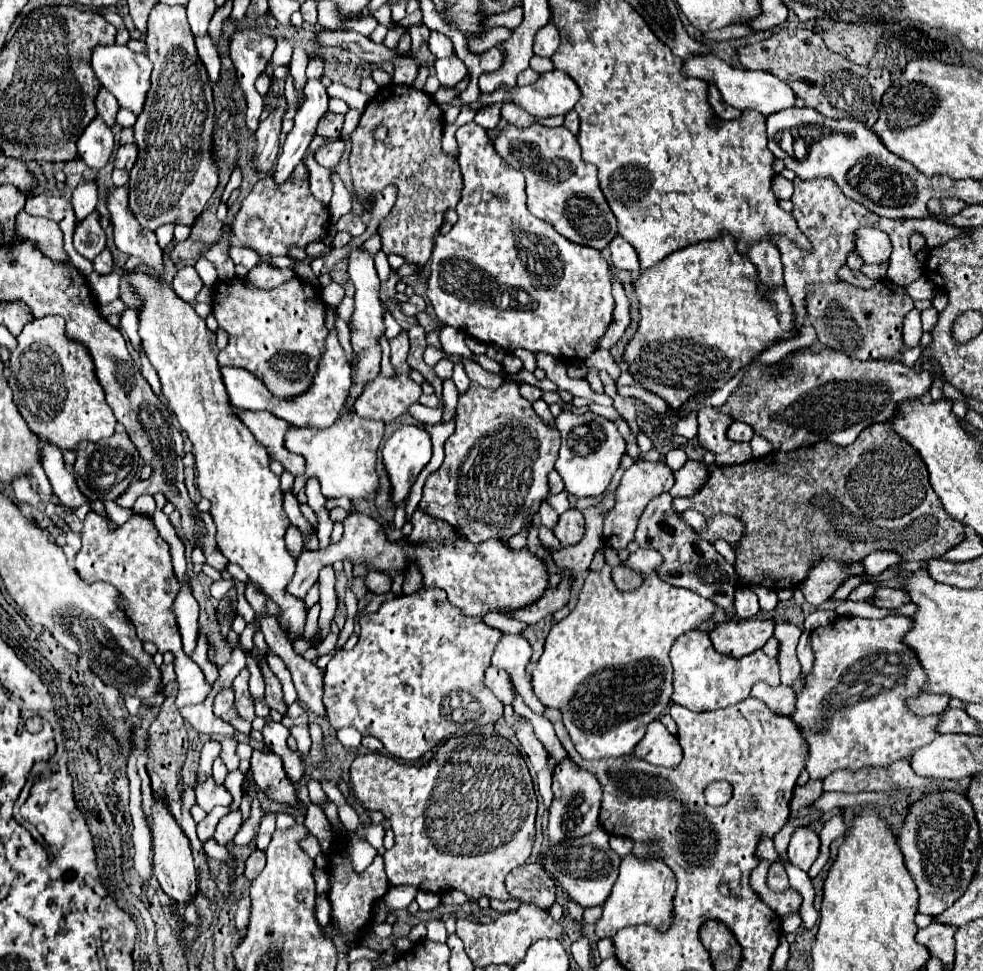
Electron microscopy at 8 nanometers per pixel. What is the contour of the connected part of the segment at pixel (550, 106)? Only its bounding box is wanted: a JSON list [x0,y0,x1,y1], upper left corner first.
[470,70,580,118]

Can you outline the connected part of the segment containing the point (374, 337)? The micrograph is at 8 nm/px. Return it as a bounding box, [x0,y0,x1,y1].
[346,248,384,408]

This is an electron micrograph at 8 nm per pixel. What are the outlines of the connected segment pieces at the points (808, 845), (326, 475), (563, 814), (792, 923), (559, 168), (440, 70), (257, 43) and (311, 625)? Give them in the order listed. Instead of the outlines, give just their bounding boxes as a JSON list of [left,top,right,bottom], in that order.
[[788,828,820,870],[284,412,384,500],[548,758,602,844],[782,914,802,934],[496,124,618,250],[436,56,464,86],[230,28,276,136],[302,604,320,646]]

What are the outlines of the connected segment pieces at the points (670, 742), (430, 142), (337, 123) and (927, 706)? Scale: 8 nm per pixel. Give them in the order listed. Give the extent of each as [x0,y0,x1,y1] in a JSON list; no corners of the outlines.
[[634,720,682,768],[350,84,462,276],[316,112,344,142],[908,694,950,714]]

